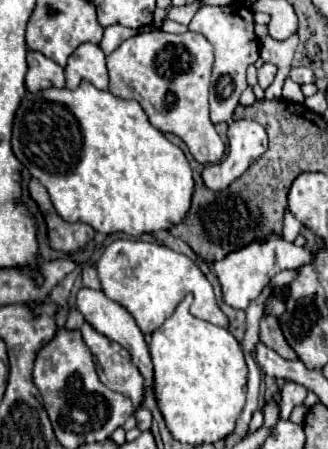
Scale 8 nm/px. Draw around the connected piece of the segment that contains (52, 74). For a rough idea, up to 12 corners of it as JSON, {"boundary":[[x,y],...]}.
{"boundary":[[28,50],[26,88],[64,88],[64,68]]}

